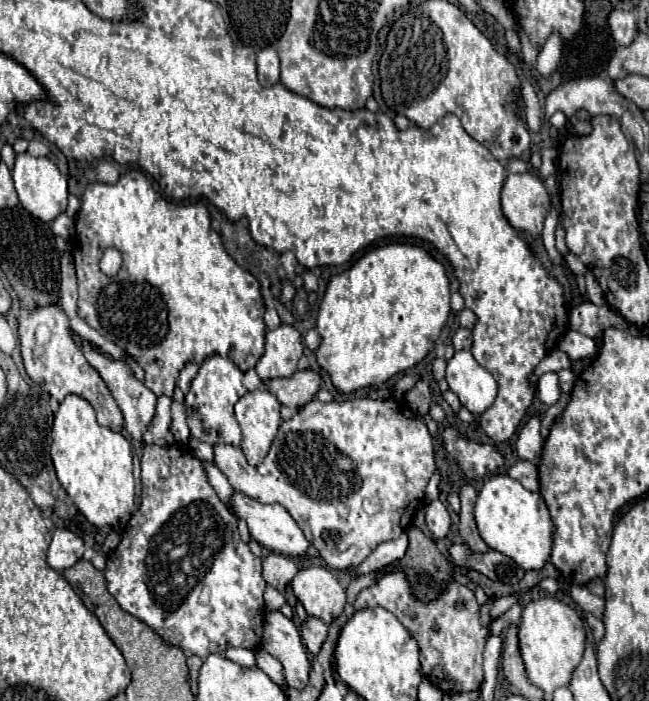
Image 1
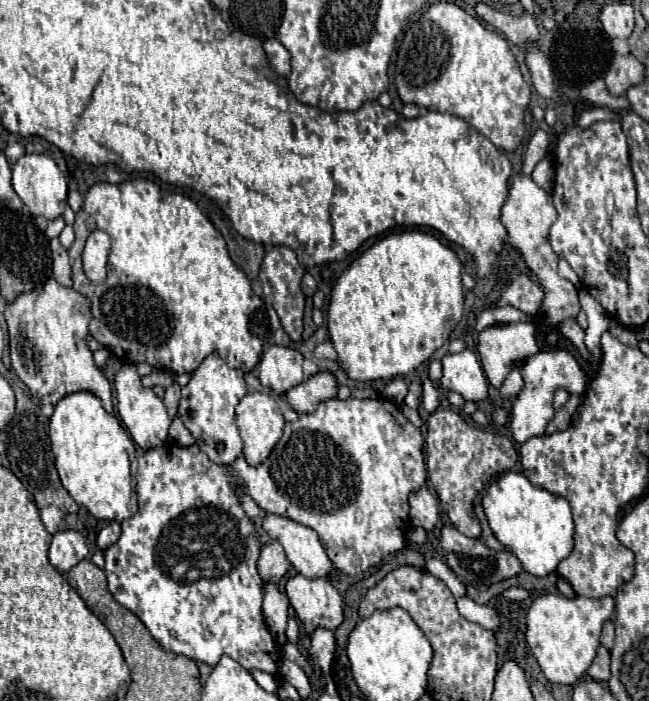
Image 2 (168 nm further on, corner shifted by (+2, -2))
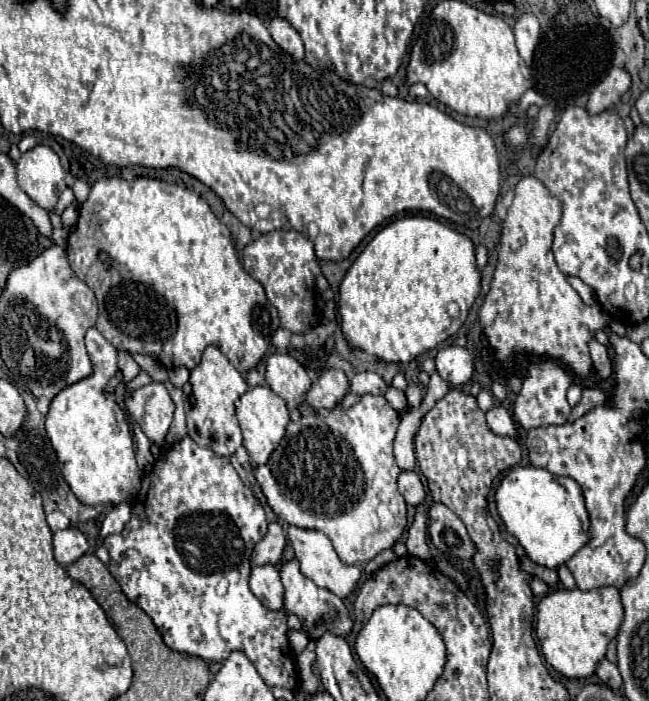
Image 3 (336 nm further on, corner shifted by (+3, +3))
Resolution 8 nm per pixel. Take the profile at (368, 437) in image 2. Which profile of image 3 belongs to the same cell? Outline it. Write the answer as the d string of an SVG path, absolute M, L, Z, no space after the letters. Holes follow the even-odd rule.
M361 396L349 410L337 406L333 410L301 416L299 422L289 422L287 434L269 462L255 468L255 478L279 520L327 534L343 564L365 564L391 548L407 526L407 504L397 490L399 466L393 456L393 438L399 422L401 414L387 404L385 396Z

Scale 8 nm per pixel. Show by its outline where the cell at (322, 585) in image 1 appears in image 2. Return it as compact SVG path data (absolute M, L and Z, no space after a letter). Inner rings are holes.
M294 575L288 579L286 583L286 595L290 599L290 605L296 611L298 621L304 625L306 633L314 633L316 627L326 627L326 629L336 629L342 623L342 597L336 591L336 587L330 583L330 579L326 577L318 577L318 579L306 579L302 575Z

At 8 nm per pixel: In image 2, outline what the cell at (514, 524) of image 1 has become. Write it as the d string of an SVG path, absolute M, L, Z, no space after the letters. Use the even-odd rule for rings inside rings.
M508 471L494 481L482 497L482 507L496 539L508 547L522 563L522 569L534 577L552 573L556 565L572 551L574 521L568 501L544 489L536 489L522 473Z

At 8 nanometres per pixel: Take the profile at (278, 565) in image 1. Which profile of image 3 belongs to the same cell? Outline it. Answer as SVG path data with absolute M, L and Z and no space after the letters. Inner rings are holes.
M271 522L267 534L255 544L251 562L253 564L279 564L285 548L285 530L279 522Z

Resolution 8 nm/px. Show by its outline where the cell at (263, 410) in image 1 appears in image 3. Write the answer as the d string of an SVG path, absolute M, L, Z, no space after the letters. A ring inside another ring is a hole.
M255 386L247 390L237 402L237 420L243 432L243 446L247 448L253 464L265 464L271 456L271 452L279 446L279 442L285 436L285 428L289 424L289 412L287 404L281 396L277 396L269 386Z

